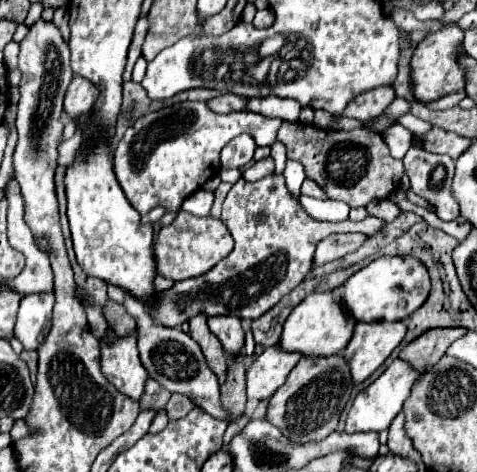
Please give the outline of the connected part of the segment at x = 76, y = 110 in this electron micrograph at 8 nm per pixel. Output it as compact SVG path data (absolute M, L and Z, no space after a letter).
M73 76L65 94L65 112L71 120L79 120L89 112L99 96L99 88L81 76Z

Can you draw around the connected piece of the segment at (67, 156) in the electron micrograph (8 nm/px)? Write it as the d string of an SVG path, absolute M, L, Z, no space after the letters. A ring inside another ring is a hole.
M80 129L76 131L73 138L65 140L61 146L59 146L59 164L71 164L74 161L77 154L81 150L82 146L82 132Z

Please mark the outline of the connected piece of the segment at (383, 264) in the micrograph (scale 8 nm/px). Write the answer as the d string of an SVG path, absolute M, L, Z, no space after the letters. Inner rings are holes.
M383 256L355 272L345 280L341 290L341 302L345 310L357 322L395 322L405 320L411 312L415 312L429 296L429 274L425 266L411 256Z

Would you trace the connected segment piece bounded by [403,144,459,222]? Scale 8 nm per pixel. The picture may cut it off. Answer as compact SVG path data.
M411 144L403 164L405 174L411 180L411 190L427 198L437 208L437 216L441 220L455 220L459 216L459 206L449 192L455 162L447 156L427 152L421 146Z

